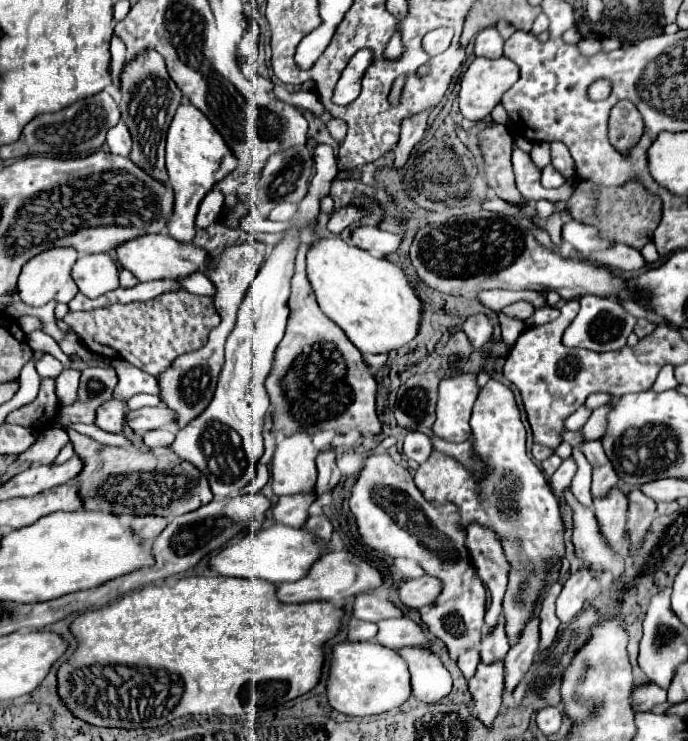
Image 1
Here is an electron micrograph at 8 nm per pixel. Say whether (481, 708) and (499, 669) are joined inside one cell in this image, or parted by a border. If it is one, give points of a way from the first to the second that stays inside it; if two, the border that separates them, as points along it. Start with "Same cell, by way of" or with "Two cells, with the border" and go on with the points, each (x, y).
Same cell, by way of (482, 698)

